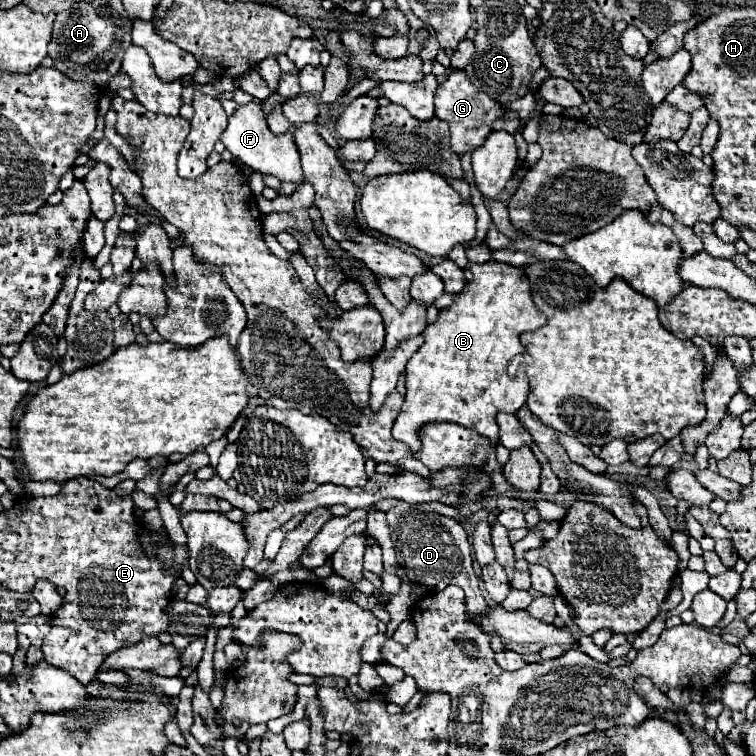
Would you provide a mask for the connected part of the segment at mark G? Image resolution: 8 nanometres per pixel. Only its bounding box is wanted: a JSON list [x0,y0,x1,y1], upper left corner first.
[434,70,506,158]

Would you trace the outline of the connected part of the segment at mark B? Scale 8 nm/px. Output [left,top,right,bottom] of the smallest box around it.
[392,262,546,450]

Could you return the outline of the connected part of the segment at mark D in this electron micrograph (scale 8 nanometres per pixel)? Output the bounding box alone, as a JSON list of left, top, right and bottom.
[386,502,490,618]

